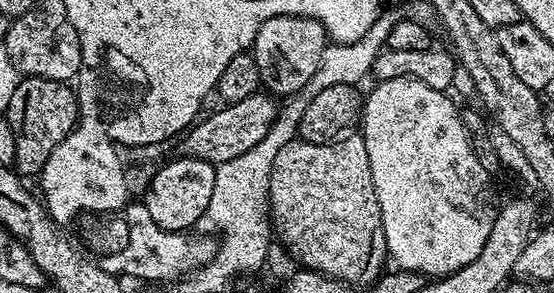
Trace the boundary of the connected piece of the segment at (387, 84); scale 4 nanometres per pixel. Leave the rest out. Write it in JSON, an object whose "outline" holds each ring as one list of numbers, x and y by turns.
{"outline":[[393,77,380,79,374,84,376,87,371,92,366,92,363,109,361,112,361,134,365,141,365,153,369,153,369,169,373,173,373,185,377,193,377,201,381,205,381,221,385,229,387,254,393,260,394,266,405,271,416,271,428,277,442,277,460,271,469,261,477,261,481,249,485,249,485,241,489,241,489,233,493,233,493,221,497,210,495,203,495,187,493,176,485,172,483,166,474,153,471,144,472,132,467,131,459,111,455,108,456,100,446,91,429,89,425,81,417,81,409,77]]}

